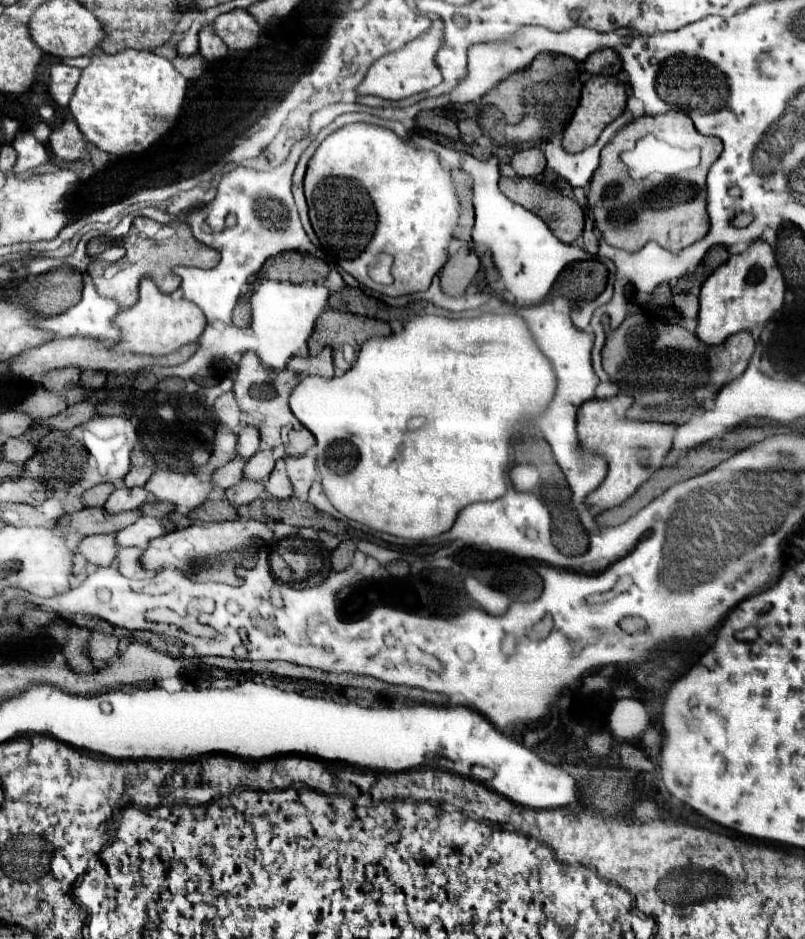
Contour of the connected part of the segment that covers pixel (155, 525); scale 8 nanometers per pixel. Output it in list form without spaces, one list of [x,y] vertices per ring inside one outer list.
[[[140,516],[134,524],[116,532],[116,544],[120,548],[126,548],[126,546],[144,548],[152,538],[158,538],[158,536],[164,536],[164,534],[166,534],[166,530],[164,530],[164,526],[158,518]]]

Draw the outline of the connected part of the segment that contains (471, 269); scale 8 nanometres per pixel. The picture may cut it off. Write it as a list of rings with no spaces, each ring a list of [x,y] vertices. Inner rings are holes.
[[[466,246],[448,258],[440,272],[440,288],[446,296],[460,296],[466,292],[468,284],[480,268],[478,256]]]

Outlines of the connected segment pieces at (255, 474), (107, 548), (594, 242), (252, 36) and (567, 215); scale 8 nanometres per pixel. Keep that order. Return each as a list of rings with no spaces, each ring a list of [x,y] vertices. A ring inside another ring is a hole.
[[[260,450],[246,462],[244,478],[248,478],[248,480],[266,480],[266,476],[272,472],[272,468],[274,468],[272,450]]]
[[[94,534],[86,536],[78,544],[78,554],[96,566],[110,566],[116,558],[118,546],[114,544],[114,534]]]
[[[590,220],[586,224],[586,228],[584,228],[584,250],[590,252],[592,256],[596,256],[596,252],[598,252],[598,238],[592,232],[592,222]]]
[[[232,10],[220,14],[214,20],[214,28],[232,52],[254,48],[260,36],[260,28],[256,20],[246,10]]]
[[[514,176],[514,178],[500,178],[500,190],[506,198],[510,198],[512,202],[524,206],[526,210],[534,212],[536,216],[540,216],[546,226],[554,232],[554,236],[558,240],[562,240],[564,244],[574,244],[580,236],[582,236],[582,228],[584,228],[584,212],[582,208],[578,206],[576,200],[572,198],[566,198],[562,196],[558,190],[552,190],[552,188],[544,188],[542,184],[534,182],[532,178],[520,178],[520,176]]]

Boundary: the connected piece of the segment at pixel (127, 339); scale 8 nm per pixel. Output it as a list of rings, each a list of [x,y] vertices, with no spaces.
[[[142,280],[138,302],[132,308],[122,310],[114,318],[114,324],[122,332],[120,342],[114,346],[114,352],[166,356],[166,354],[176,352],[184,344],[196,342],[200,334],[204,332],[206,318],[202,316],[202,310],[196,304],[190,304],[190,300],[172,298],[168,294],[162,294],[152,280]]]

